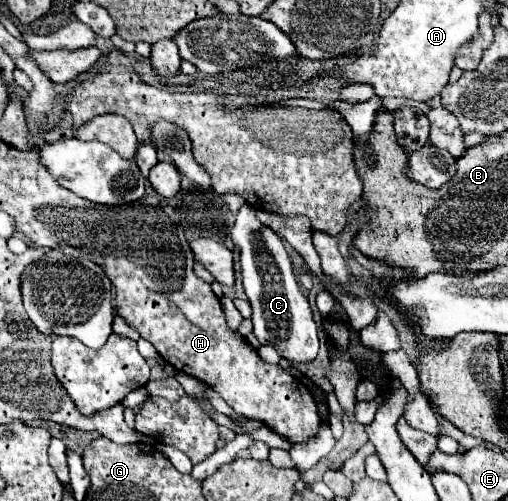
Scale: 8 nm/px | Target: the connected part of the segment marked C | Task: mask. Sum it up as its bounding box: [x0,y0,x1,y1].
[231,204,319,362]

